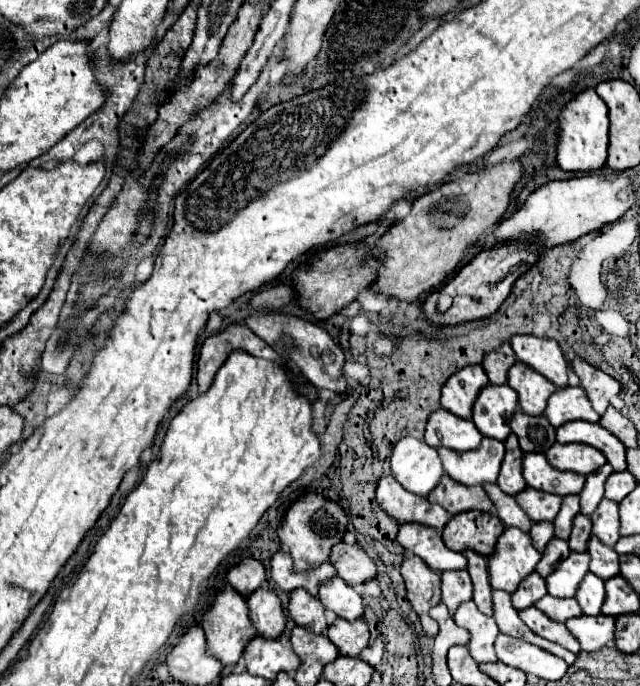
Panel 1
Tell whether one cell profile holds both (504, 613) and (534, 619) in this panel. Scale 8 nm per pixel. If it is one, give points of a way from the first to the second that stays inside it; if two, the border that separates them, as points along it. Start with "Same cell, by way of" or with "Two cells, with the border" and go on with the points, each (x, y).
Two cells, with the border (518, 610), (519, 617), (531, 631), (534, 631), (539, 637), (544, 637), (547, 641), (559, 644), (561, 647), (571, 651), (571, 653), (576, 654)

